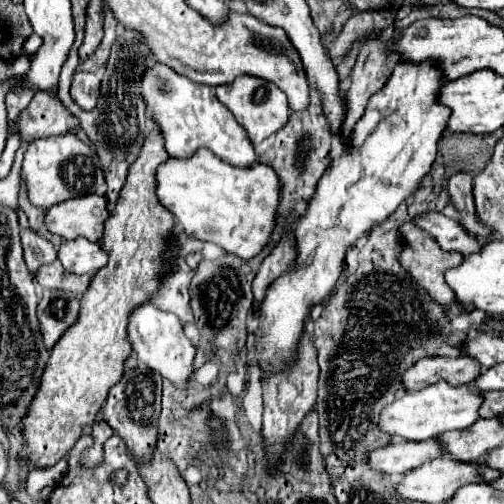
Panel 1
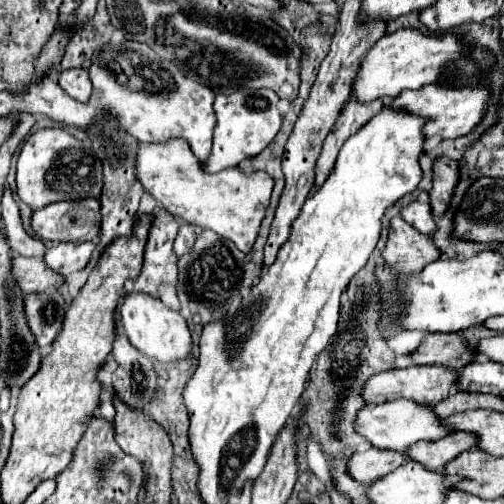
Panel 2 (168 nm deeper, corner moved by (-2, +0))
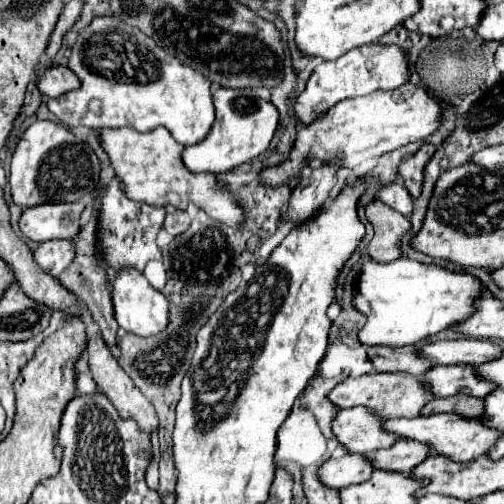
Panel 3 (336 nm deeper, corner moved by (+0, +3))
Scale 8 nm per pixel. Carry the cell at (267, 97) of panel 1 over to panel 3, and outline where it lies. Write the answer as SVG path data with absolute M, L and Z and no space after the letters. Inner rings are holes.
M219 88L213 92L213 102L215 102L217 118L215 118L215 124L213 124L209 136L203 142L199 142L195 146L187 146L183 150L183 164L191 172L221 174L243 162L257 158L259 154L263 154L269 148L269 142L271 142L277 122L279 122L277 108L271 102L259 98L249 88L243 88L243 90Z

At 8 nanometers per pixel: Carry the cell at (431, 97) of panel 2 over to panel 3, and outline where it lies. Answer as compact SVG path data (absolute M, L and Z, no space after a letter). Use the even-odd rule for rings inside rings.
M411 82L395 90L375 90L369 96L343 100L335 104L325 118L315 120L305 128L299 128L289 158L281 166L265 170L263 182L267 186L277 186L287 178L297 176L301 170L301 162L305 158L321 160L321 162L333 162L339 158L341 166L361 175L372 170L377 159L385 152L397 150L415 140L423 140L431 136L435 130L439 130L441 124L443 124L441 104L435 102L435 98L423 86Z

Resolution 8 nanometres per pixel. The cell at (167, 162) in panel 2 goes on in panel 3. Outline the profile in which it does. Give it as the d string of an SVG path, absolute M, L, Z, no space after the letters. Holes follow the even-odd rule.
M163 126L151 130L151 132L137 132L127 128L121 130L103 130L103 148L109 154L111 166L115 174L123 180L125 194L131 200L145 202L149 206L175 206L179 210L187 210L189 204L195 204L199 210L203 210L209 218L217 222L225 222L227 226L239 228L243 226L245 212L239 206L239 200L233 196L233 192L225 186L221 186L219 178L211 172L203 174L191 174L181 160L179 142L171 138L171 132Z

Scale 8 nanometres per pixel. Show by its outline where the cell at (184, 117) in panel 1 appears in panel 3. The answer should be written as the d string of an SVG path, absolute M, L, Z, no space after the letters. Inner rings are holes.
M113 16L95 18L87 26L67 64L81 78L81 88L65 92L59 98L47 98L47 108L67 126L87 128L123 128L131 126L139 132L149 132L165 126L183 146L199 144L215 122L215 108L209 92L209 82L187 70L177 58L165 54L155 42L143 36ZM107 76L117 76L117 86Z

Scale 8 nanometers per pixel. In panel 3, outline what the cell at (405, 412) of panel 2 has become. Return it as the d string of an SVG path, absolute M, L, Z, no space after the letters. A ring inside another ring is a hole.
M355 406L339 410L333 422L333 434L351 454L371 454L379 448L391 448L399 434L383 428L385 418L369 408Z

